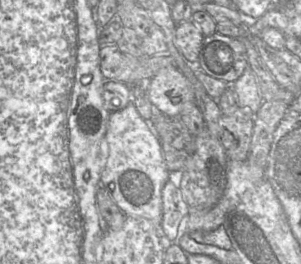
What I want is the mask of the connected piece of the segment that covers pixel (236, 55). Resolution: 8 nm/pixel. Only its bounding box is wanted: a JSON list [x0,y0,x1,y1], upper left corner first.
[198,32,248,84]

